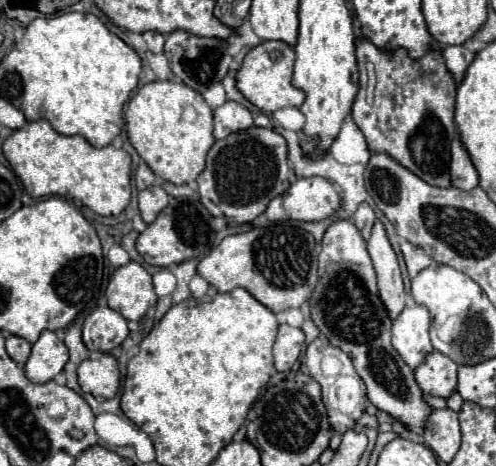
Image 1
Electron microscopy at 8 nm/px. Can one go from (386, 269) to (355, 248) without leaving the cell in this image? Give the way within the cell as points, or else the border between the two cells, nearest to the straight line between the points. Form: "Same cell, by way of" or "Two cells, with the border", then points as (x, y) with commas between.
Two cells, with the border (366, 242), (367, 251), (371, 256), (376, 273), (379, 297), (392, 321)

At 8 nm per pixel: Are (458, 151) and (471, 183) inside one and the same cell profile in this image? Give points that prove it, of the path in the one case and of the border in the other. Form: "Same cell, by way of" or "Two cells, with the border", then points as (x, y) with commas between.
Same cell, by way of (468, 167)

